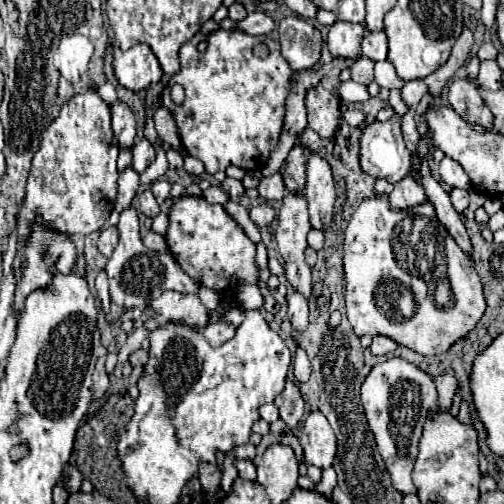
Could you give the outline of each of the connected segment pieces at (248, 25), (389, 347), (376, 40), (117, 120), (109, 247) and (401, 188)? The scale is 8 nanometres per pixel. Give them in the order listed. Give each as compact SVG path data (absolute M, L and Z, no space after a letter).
M259 10L247 14L241 22L237 22L237 28L247 34L269 34L273 30L273 26L275 26L273 18Z
M373 336L373 344L369 346L369 350L371 350L371 354L375 354L375 356L387 356L387 354L391 354L393 350L397 350L397 342L395 340L391 340L391 338L387 338L387 336Z
M377 32L377 34L367 34L361 42L363 48L363 56L371 58L371 60L385 60L387 58L387 36L385 32Z
M123 102L111 106L113 116L113 136L119 148L131 148L135 144L135 116L131 108Z
M105 226L101 230L101 236L99 236L99 252L109 258L111 252L113 252L113 248L117 246L117 240L119 240L117 228L115 226Z
M405 176L401 182L395 184L395 190L387 196L391 210L405 210L425 202L425 190L417 184L411 176Z

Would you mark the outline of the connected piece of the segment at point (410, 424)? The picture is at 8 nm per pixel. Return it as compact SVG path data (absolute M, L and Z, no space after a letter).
M391 356L371 368L369 376L361 384L361 404L365 408L365 416L375 436L377 450L385 460L385 468L391 476L395 490L401 494L417 494L411 472L419 452L417 444L423 424L427 416L437 410L437 388L433 384L433 378L415 364Z

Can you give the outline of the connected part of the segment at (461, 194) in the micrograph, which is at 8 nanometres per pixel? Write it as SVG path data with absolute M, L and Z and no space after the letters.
M451 190L451 202L457 212L463 212L469 206L469 192L467 190Z

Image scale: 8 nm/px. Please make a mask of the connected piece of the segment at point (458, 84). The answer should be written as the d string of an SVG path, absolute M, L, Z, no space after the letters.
M453 80L449 86L449 104L451 108L463 118L469 120L471 124L483 124L487 128L493 128L493 114L485 106L479 88L465 80Z

